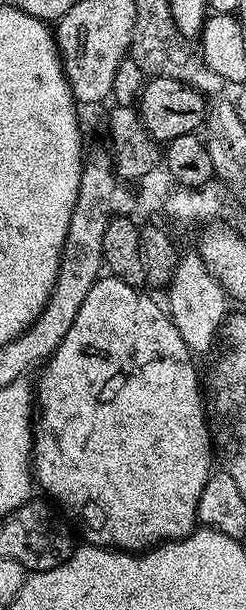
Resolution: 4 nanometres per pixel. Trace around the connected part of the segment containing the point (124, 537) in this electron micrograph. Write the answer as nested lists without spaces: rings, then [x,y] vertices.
[[[109,273],[103,274],[92,285],[91,292],[88,293],[79,307],[79,312],[76,313],[74,324],[68,329],[67,335],[60,341],[54,354],[45,360],[38,383],[36,379],[36,426],[34,427],[32,456],[32,475],[37,486],[39,483],[51,495],[49,498],[57,504],[61,514],[73,524],[77,534],[81,538],[82,535],[86,538],[83,540],[87,544],[131,553],[141,553],[151,547],[191,535],[199,526],[200,493],[212,474],[210,424],[206,421],[204,391],[200,386],[200,375],[198,379],[198,371],[194,368],[195,356],[190,346],[184,341],[184,337],[180,337],[180,329],[176,329],[176,325],[164,310],[163,304],[161,307],[152,296],[145,295],[144,292],[142,287],[128,285],[128,281],[120,281],[115,275]]]

